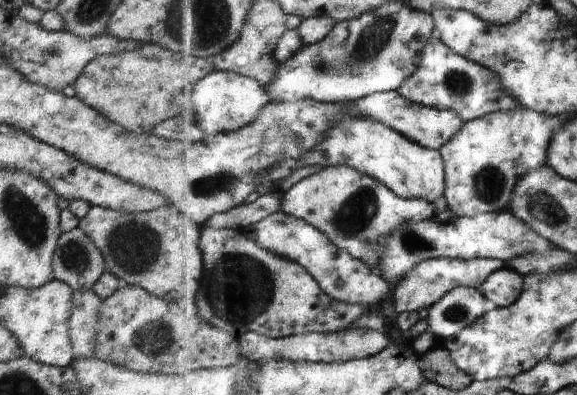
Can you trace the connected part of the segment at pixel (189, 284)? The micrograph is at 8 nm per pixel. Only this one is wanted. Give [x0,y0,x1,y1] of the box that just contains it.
[79,204,204,305]

